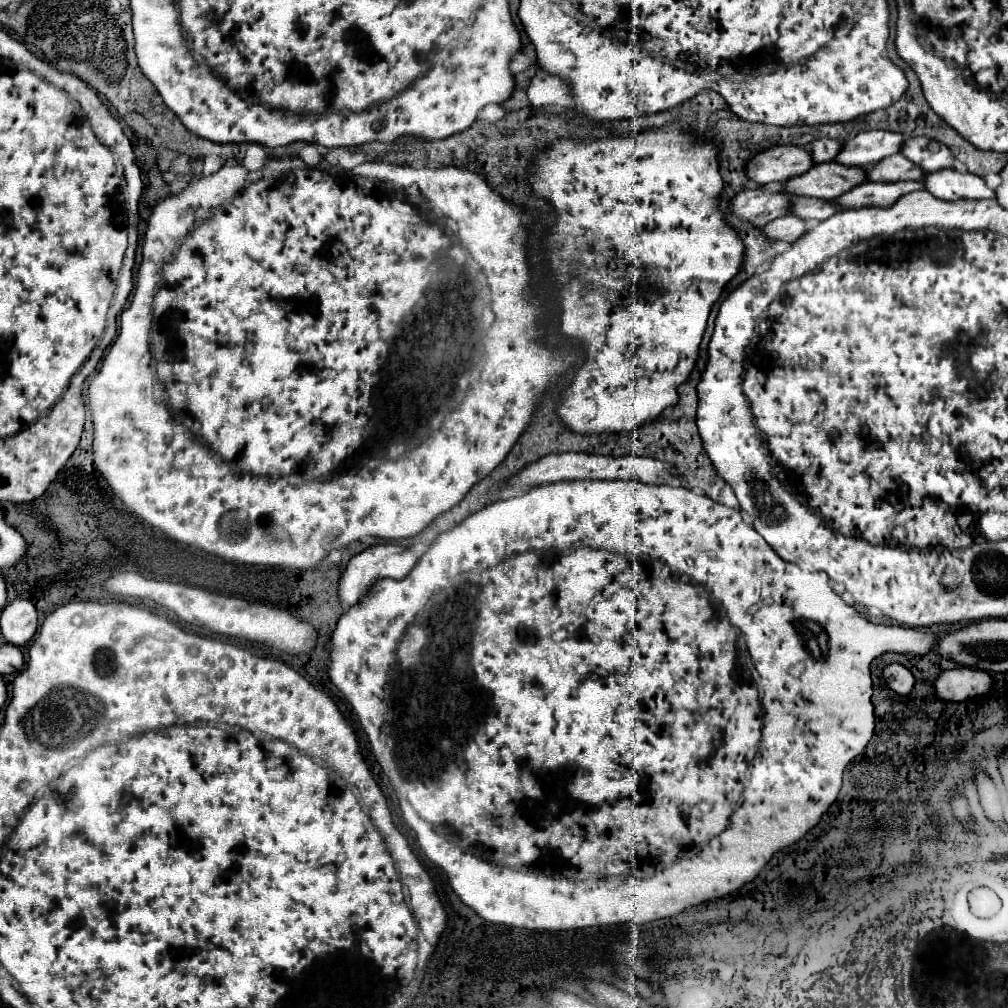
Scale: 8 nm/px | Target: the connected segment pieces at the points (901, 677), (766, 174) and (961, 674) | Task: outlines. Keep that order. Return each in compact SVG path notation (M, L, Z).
M888 664L882 670L882 676L884 676L886 686L890 690L894 690L896 694L910 694L910 690L914 686L912 672L906 666L902 666L902 664Z
M774 146L754 156L748 162L746 172L750 180L754 180L760 186L770 182L786 182L786 180L792 180L792 176L802 176L804 172L808 172L808 168L814 166L810 158L812 156L806 148Z
M972 668L942 670L934 680L934 694L944 702L964 702L968 698L986 694L992 684L988 672Z

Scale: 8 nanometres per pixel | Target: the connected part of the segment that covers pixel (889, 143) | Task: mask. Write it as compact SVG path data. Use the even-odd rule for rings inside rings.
M866 130L844 144L842 152L836 156L836 162L858 166L876 164L892 154L898 154L902 144L904 136L900 136L900 132L896 134L888 130Z

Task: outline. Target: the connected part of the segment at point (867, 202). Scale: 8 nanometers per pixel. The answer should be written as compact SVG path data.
M866 182L838 198L840 208L864 208L864 206L892 206L900 196L926 190L924 182Z

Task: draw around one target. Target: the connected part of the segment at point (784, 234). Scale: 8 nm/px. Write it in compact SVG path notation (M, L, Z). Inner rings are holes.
M792 214L784 218L776 218L762 228L766 236L774 240L786 240L786 242L796 242L806 230L808 230L806 220L800 220L798 216L792 216Z

